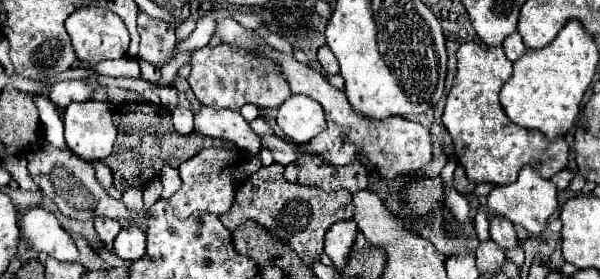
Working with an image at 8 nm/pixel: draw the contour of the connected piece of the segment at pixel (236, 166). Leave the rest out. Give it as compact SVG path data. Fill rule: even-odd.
M232 145L208 147L208 149L202 149L198 155L190 157L188 161L184 161L178 167L180 179L182 179L182 189L170 199L176 215L188 217L196 211L224 215L226 211L230 211L230 205L234 205L234 201L236 201L238 187L246 183L246 179L242 175L244 163L246 163L246 153Z

